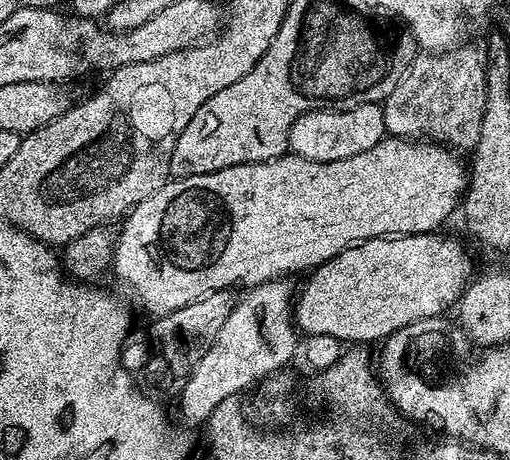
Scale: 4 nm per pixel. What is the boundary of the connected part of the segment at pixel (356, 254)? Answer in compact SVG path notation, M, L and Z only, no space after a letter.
M442 233L363 239L345 247L335 259L321 263L305 276L306 284L297 292L292 314L303 336L326 335L327 340L339 339L346 345L377 344L416 321L445 316L445 311L457 304L475 271L469 253L456 240L445 239Z

